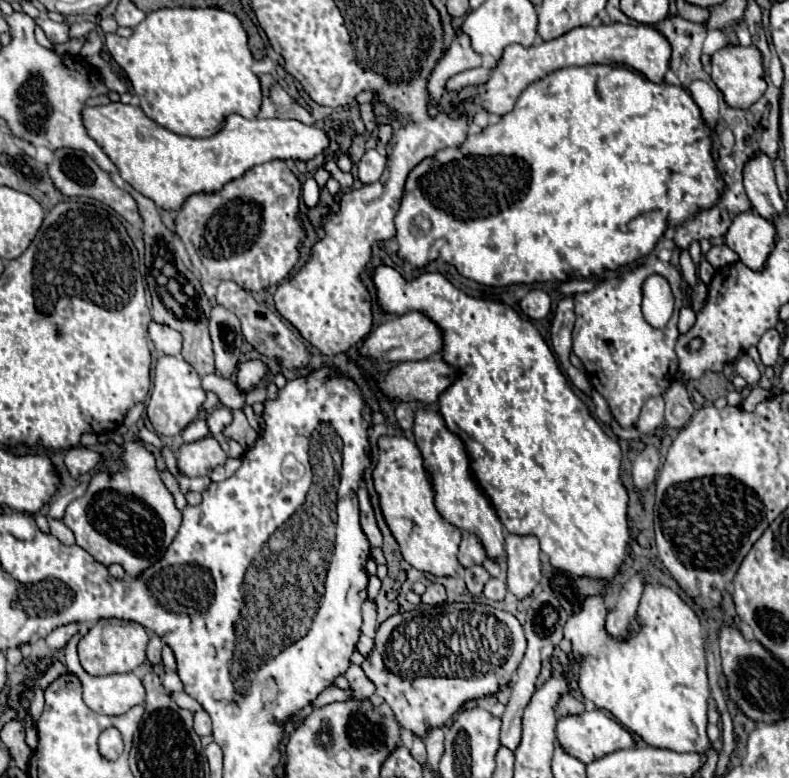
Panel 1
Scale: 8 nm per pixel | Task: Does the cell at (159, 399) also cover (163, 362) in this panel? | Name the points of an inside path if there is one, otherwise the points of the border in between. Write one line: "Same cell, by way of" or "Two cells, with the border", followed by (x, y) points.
Same cell, by way of (157, 389)

